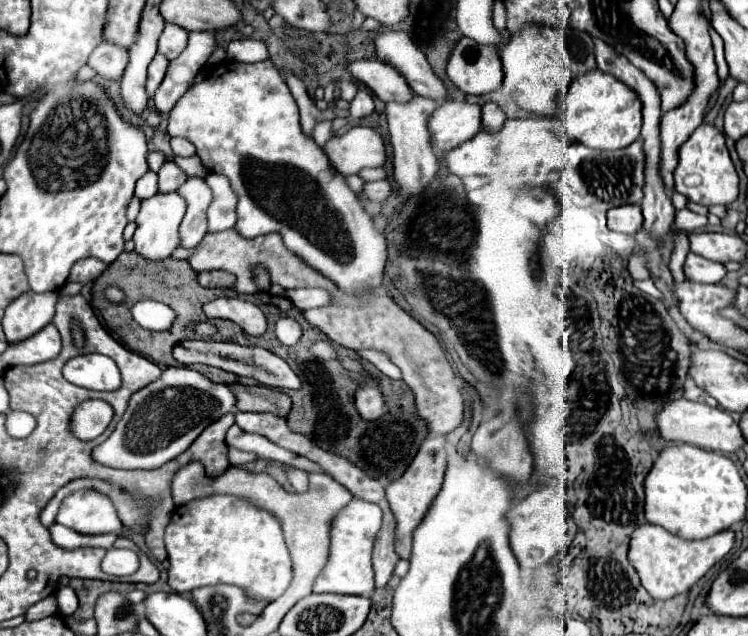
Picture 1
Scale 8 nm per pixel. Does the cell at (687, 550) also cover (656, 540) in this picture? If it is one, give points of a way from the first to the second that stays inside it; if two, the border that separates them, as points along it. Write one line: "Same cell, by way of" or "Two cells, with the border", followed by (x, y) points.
Same cell, by way of (664, 539)

